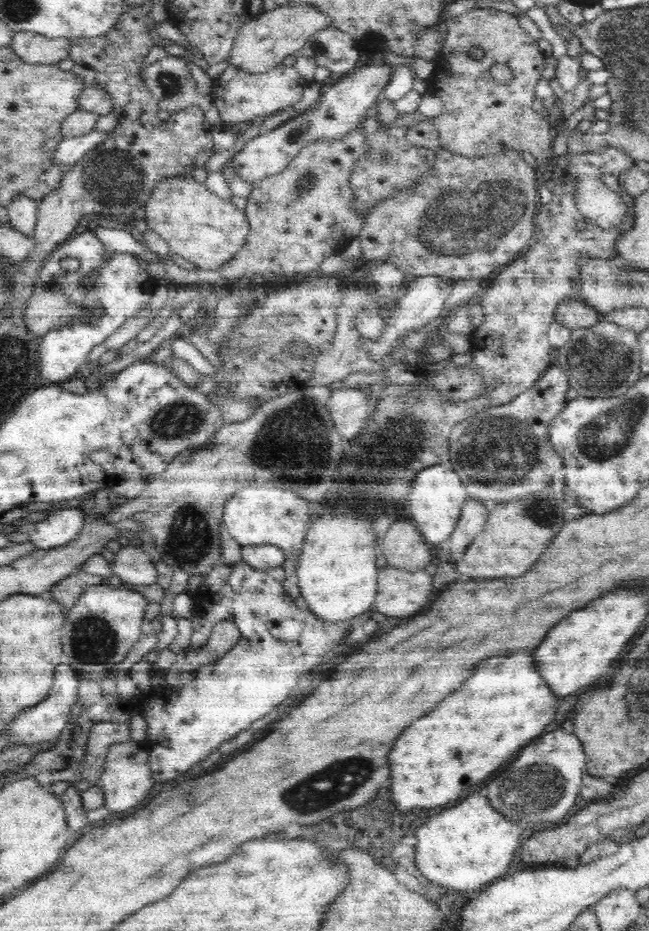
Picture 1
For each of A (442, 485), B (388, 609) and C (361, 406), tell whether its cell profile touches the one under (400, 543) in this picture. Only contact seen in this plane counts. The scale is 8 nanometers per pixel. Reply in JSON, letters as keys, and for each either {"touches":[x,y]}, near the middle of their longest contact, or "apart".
{"A":{"touches":[418,530]},"B":{"touches":[404,569]},"C":"apart"}

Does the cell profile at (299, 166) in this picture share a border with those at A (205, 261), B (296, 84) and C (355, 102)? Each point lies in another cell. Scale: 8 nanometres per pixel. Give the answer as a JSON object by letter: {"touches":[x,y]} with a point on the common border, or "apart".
{"A":{"touches":[237,250]},"B":"apart","C":{"touches":[304,147]}}

